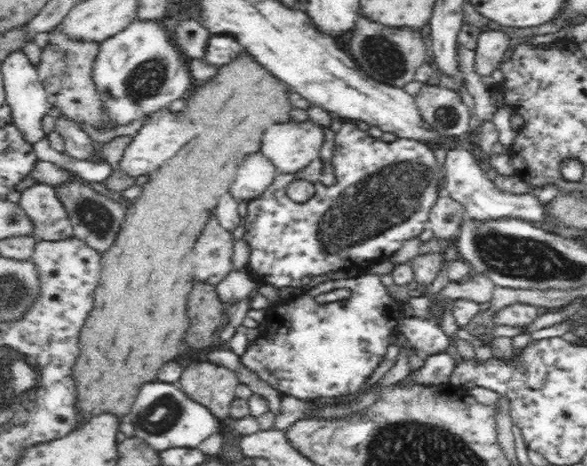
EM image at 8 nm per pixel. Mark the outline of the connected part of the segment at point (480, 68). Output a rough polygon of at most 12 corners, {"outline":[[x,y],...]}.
{"outline":[[492,28],[480,33],[475,71],[489,76],[511,46],[509,34]]}

